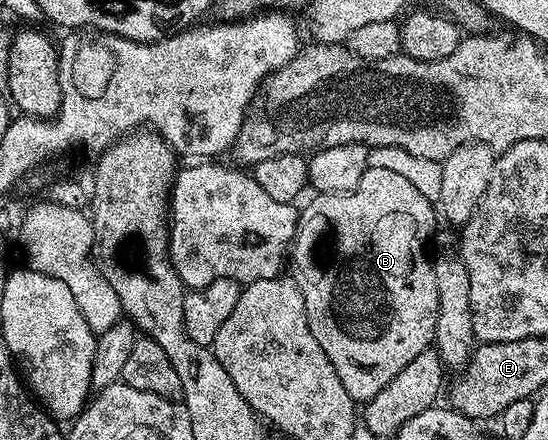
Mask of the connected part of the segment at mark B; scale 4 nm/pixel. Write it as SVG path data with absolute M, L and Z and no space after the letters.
M367 168L363 172L363 177L359 179L359 184L347 192L335 192L334 194L317 194L306 204L305 210L300 211L297 219L297 237L293 239L291 247L291 266L293 270L291 276L297 281L297 287L303 292L303 304L307 308L307 320L315 340L319 340L319 348L327 352L327 360L339 372L339 380L343 380L343 388L353 398L354 403L364 404L370 402L419 352L430 349L437 333L437 313L439 312L439 288L435 288L435 276L433 275L433 264L430 255L425 254L425 245L430 245L431 239L435 234L435 225L433 226L433 210L435 214L434 203L427 200L415 189L415 184L411 180L406 180L404 176L399 176L395 172L384 168Z

